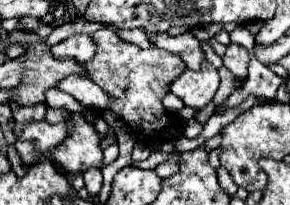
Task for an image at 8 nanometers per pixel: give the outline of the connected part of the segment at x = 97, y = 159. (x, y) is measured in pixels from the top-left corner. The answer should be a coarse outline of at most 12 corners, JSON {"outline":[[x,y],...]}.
{"outline":[[80,114],[52,158],[72,176],[104,168],[102,138]]}

